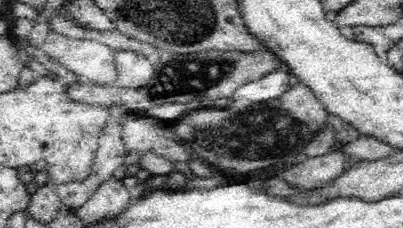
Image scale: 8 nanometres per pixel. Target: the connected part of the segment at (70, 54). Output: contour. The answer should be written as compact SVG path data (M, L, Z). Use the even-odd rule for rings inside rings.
M50 31L42 48L58 64L72 70L80 78L96 83L116 83L114 50L104 44Z

